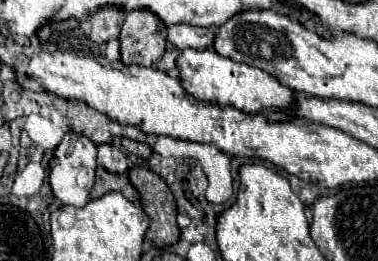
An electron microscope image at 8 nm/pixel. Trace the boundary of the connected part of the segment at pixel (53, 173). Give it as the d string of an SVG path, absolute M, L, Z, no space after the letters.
M67 132L59 146L53 150L53 158L49 160L49 184L53 194L69 206L81 208L89 202L89 192L95 182L95 168L97 168L97 146L83 134Z

